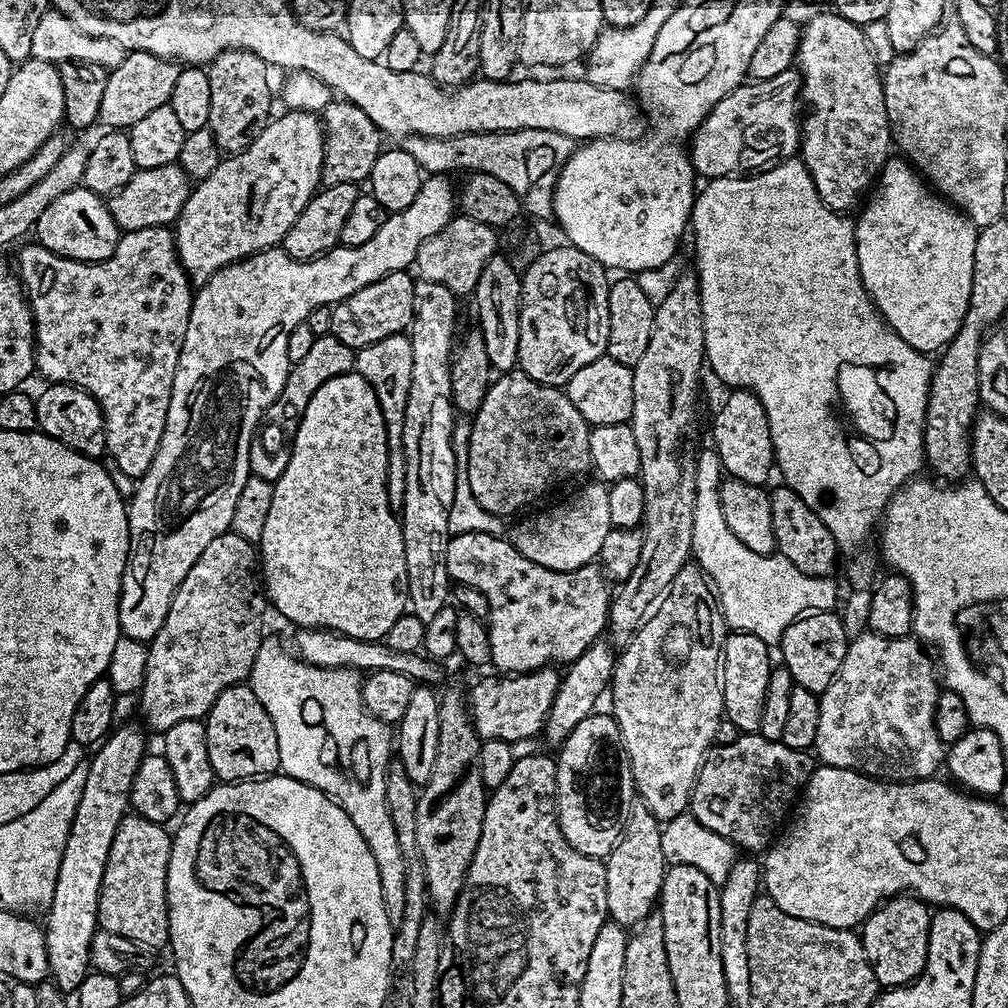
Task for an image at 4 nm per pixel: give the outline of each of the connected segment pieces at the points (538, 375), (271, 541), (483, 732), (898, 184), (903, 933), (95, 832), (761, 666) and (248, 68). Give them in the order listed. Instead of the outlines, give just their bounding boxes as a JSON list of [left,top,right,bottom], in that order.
[[518,246,610,386],[258,370,409,641],[466,667,562,742],[855,158,978,354],[862,894,932,990],[42,724,146,994],[722,631,774,734],[206,48,273,154]]

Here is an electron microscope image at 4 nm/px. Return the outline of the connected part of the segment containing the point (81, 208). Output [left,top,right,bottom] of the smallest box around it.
[34,186,122,262]

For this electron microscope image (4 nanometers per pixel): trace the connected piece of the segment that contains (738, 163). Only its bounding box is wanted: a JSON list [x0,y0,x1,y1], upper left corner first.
[690,70,802,178]

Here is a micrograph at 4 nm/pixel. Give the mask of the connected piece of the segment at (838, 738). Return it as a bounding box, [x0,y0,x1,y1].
[814,630,946,782]

